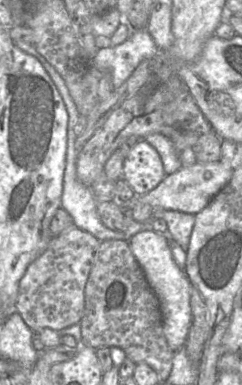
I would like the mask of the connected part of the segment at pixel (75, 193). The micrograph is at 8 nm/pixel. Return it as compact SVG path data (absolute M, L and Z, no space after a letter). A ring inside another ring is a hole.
M70 130L67 133L67 154L66 154L66 168L64 172L63 193L61 198L61 208L66 210L73 218L73 226L83 231L87 231L96 237L100 242L105 240L123 240L129 241L136 233L144 230L144 224L137 222L132 217L131 209L124 209L126 216L126 228L124 230L111 230L105 227L97 212L97 200L91 191L91 187L84 185L77 177L76 174L76 161L78 153L75 149L75 141L77 136L74 131Z

